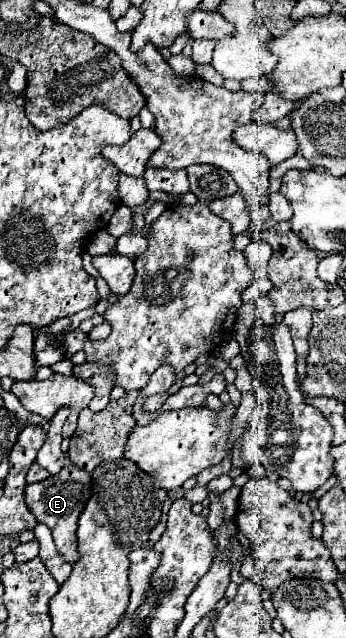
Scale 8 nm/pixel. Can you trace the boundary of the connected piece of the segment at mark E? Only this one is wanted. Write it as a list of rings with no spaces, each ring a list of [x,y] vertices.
[[[67,465],[57,475],[51,475],[45,481],[31,483],[25,487],[25,503],[29,511],[37,517],[39,523],[45,523],[53,531],[55,547],[69,563],[75,563],[79,559],[75,531],[77,531],[77,519],[89,499],[89,489],[91,489],[91,475],[75,465]]]

